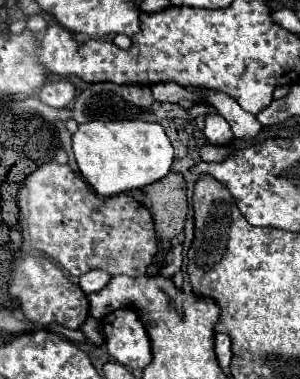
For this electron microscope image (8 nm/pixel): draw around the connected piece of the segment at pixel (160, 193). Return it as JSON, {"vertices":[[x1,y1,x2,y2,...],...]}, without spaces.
{"vertices":[[169,172,159,182,145,186,143,204,153,214,159,242,169,244,173,236,183,232,189,204,187,204,187,190,181,190,181,174]]}

